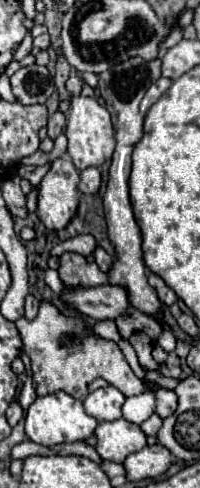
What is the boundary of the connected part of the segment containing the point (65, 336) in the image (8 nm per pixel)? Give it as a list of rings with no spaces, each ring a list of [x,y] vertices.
[[[42,300],[38,316],[34,320],[20,318],[16,328],[24,340],[24,352],[30,358],[32,386],[38,396],[62,390],[76,400],[84,400],[88,396],[88,384],[98,376],[116,386],[124,396],[136,396],[144,392],[142,380],[132,372],[116,342],[94,334],[92,326],[82,318],[60,314],[52,302]]]

